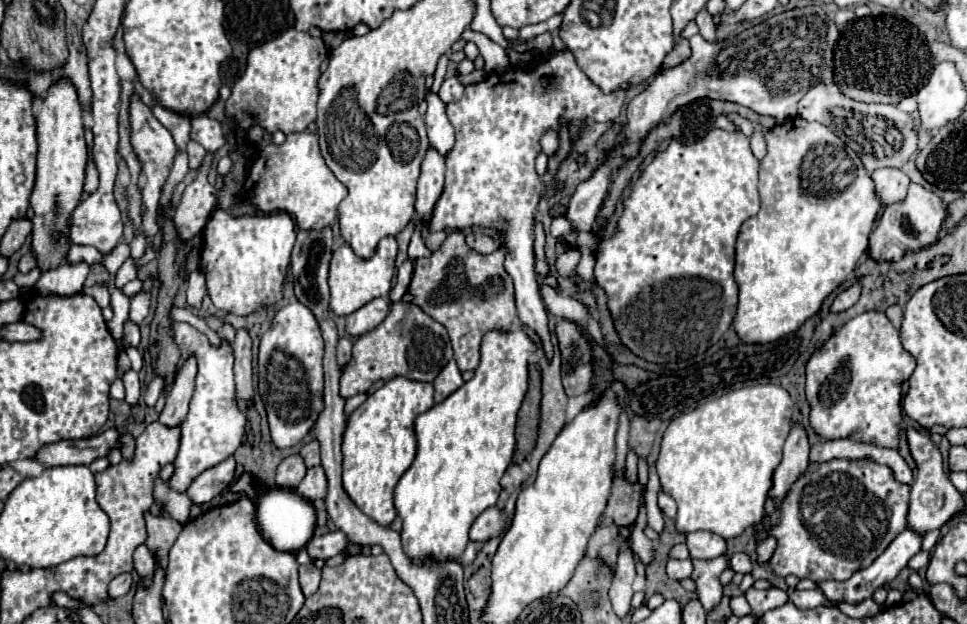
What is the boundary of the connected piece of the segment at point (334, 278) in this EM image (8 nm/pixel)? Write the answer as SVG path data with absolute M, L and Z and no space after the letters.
M384 237L376 251L374 257L362 259L354 255L354 251L348 245L338 247L332 253L330 261L330 271L328 271L328 285L330 285L330 309L336 315L350 315L368 301L376 297L388 297L390 287L392 287L392 277L394 277L394 259L398 253L398 245L394 237Z

